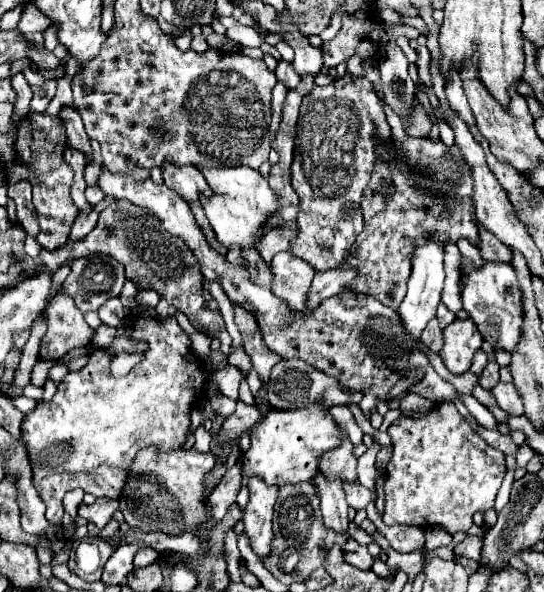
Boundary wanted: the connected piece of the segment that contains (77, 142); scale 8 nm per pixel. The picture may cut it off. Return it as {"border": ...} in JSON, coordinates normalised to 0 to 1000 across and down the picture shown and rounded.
{"border":[[[123,179],[108,189],[108,196],[116,196],[123,203],[123,209],[119,209],[119,220],[123,220],[119,223],[123,226],[123,247],[149,253],[156,264],[164,264],[164,274],[171,274],[171,250],[164,243],[160,223],[153,216],[149,196],[134,182],[123,182]]]}

